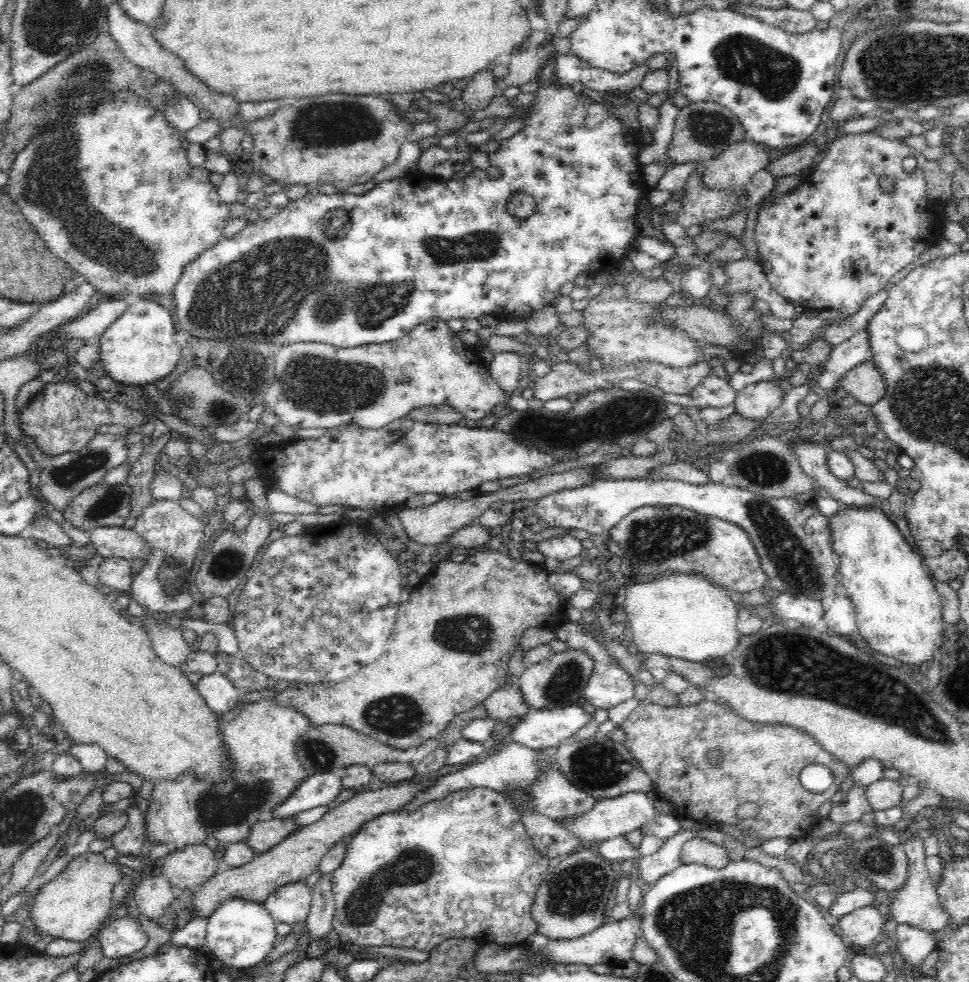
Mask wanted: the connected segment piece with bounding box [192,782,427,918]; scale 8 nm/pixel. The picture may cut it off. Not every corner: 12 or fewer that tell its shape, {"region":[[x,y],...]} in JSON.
{"region":[[427,786],[354,795],[254,860],[193,890],[193,916],[263,903],[316,873],[324,853]]}

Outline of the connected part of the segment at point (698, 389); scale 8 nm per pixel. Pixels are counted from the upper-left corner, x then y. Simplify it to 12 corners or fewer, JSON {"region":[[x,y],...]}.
{"region":[[708,374],[689,394],[686,407],[724,408],[737,392],[725,378]]}

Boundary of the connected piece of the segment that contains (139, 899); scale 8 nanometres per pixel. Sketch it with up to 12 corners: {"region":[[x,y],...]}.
{"region":[[164,877],[133,888],[131,906],[157,923],[175,899]]}

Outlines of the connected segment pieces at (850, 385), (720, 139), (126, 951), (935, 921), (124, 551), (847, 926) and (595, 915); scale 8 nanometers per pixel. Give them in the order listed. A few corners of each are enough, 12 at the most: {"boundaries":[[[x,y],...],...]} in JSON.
{"boundaries":[[[872,361],[858,364],[839,386],[858,402],[876,404],[886,384]],[[714,101],[679,110],[668,159],[700,164],[746,140]],[[136,915],[114,919],[98,944],[106,958],[124,958],[148,942]],[[918,835],[904,838],[908,878],[888,892],[898,924],[942,934],[940,904]],[[125,527],[88,532],[92,548],[112,556],[146,560],[148,543]],[[872,905],[839,918],[852,946],[869,948],[886,917]],[[583,846],[556,861],[531,906],[537,932],[602,926],[615,865]]]}

